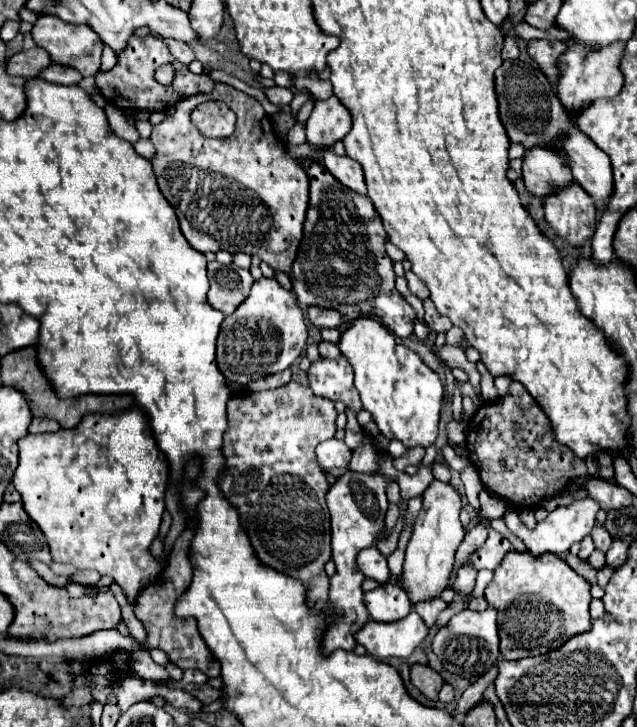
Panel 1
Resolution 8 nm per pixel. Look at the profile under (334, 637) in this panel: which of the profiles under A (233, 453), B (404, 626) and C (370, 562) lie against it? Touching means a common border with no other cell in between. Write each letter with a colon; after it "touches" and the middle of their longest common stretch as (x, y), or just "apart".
A: touches (330, 520)
B: touches (359, 630)
C: touches (356, 563)

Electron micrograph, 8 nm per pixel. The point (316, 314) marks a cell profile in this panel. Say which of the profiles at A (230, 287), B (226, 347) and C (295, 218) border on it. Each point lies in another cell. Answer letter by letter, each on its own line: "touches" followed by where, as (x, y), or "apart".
A: apart
B: touches (306, 317)
C: apart

